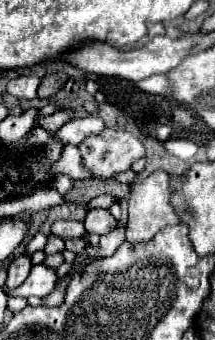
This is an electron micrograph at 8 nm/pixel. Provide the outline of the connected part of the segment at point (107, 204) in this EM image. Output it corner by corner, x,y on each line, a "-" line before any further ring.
110,192
109,194
107,193
97,196
88,202
87,209
88,211
90,211
96,206
100,206
100,208
104,209
109,209
115,201
115,198
117,197
112,192

